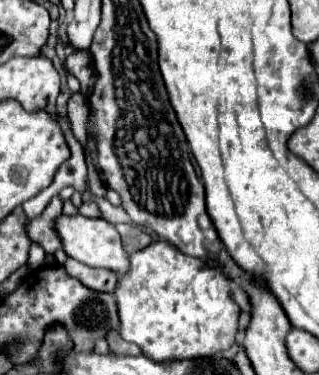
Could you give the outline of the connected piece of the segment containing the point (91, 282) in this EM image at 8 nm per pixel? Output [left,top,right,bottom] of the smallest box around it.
[62,258,118,292]

